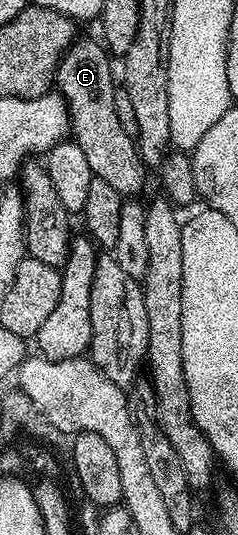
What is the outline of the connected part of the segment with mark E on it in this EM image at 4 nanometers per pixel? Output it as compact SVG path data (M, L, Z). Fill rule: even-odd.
M99 40L96 41L73 41L60 59L54 85L68 104L70 137L82 147L92 176L110 183L121 195L136 195L144 185L146 166L134 148L134 139L122 131L114 111L114 93L118 85L112 82L110 54Z

